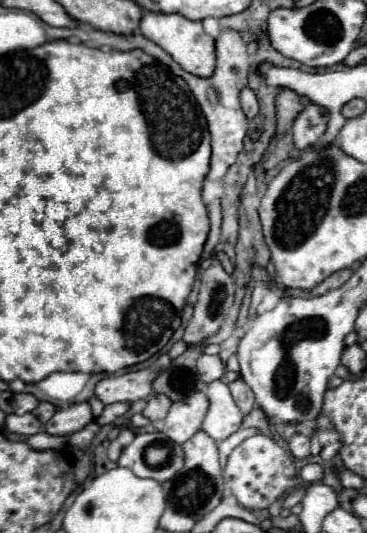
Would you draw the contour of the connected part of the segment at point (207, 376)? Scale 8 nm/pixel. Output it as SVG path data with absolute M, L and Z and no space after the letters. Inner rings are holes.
M201 355L197 361L197 371L205 383L211 383L225 375L225 363L219 355Z

